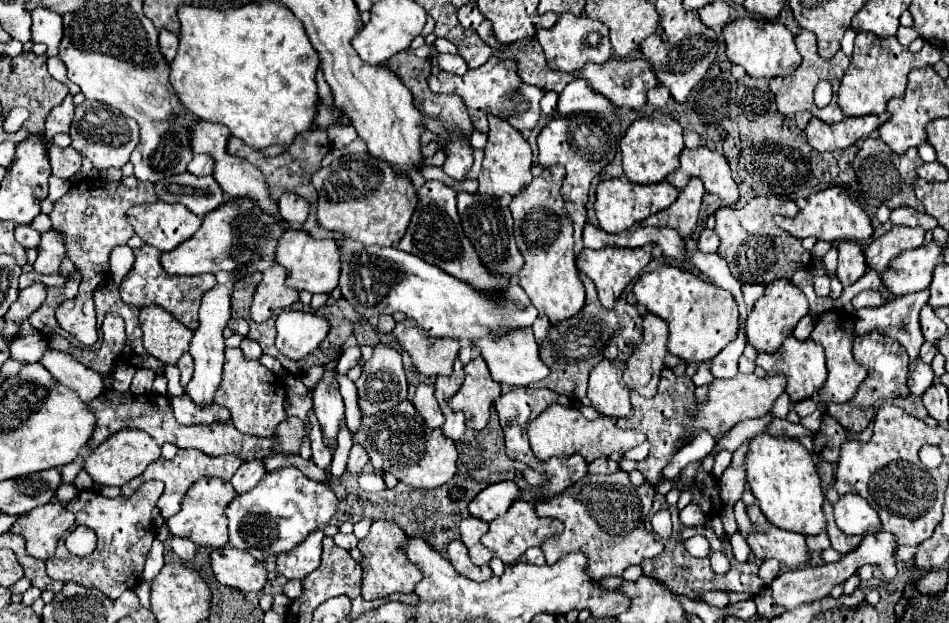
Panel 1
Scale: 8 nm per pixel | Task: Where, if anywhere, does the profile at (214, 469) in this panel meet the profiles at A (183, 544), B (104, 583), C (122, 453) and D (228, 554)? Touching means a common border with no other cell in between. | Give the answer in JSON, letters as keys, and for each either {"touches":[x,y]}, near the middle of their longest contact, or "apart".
{"A":"apart","B":{"touches":[146,481]},"C":{"touches":[141,473]},"D":"apart"}

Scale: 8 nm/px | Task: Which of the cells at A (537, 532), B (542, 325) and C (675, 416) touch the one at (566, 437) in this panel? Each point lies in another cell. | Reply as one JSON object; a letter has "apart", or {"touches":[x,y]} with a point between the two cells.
{"A":"apart","B":"apart","C":{"touches":[640,432]}}

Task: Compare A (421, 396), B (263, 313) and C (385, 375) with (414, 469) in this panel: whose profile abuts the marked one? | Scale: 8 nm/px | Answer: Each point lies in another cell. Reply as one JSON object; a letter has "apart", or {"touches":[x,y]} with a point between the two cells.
{"A":{"touches":[421,416]},"B":"apart","C":{"touches":[387,408]}}

